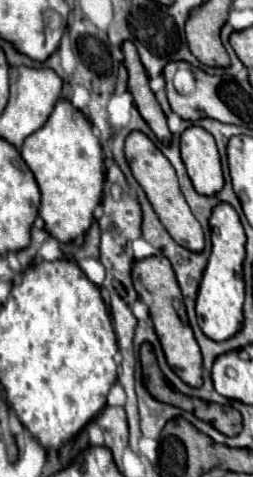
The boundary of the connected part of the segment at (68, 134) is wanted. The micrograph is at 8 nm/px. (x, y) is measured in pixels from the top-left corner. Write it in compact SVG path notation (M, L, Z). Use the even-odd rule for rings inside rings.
M58 101L48 123L24 141L20 155L34 173L42 193L40 217L46 223L44 229L60 243L70 243L76 237L86 235L94 219L92 211L100 203L104 187L102 147L92 133L90 121L68 101Z

